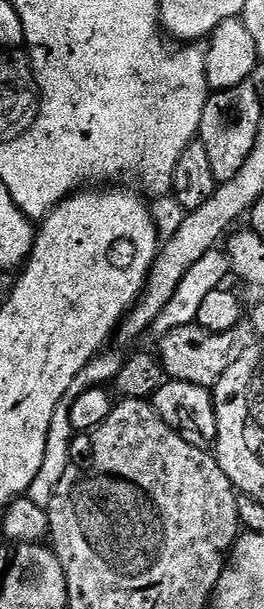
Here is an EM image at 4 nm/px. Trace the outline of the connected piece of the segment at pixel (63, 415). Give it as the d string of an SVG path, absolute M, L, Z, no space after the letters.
M108 352L97 353L94 359L90 359L90 363L86 363L86 367L82 367L82 371L78 371L78 375L74 375L70 388L67 389L66 395L54 411L54 419L50 419L50 435L46 435L46 455L42 455L42 468L39 469L38 475L34 475L34 483L30 483L26 494L31 501L38 503L38 507L48 508L49 503L54 499L54 491L58 487L58 483L62 483L62 475L66 475L66 471L73 464L72 436L74 436L74 430L70 419L73 403L82 399L82 395L86 395L86 391L111 386L115 382L118 371L122 371L125 354Z

